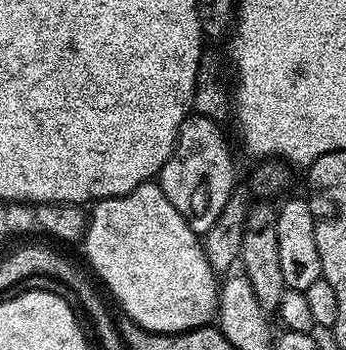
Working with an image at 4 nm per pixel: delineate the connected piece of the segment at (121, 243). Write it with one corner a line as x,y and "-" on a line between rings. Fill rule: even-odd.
154,181
143,182
133,188
133,192
116,198
98,199
90,207
82,246
88,264
95,269
94,277
99,277
111,289
112,296
123,309
122,313
144,330
152,334
184,334
186,330
208,325
216,317
221,282
205,256
204,243
200,235
189,228
181,212
169,204
169,196
165,196

